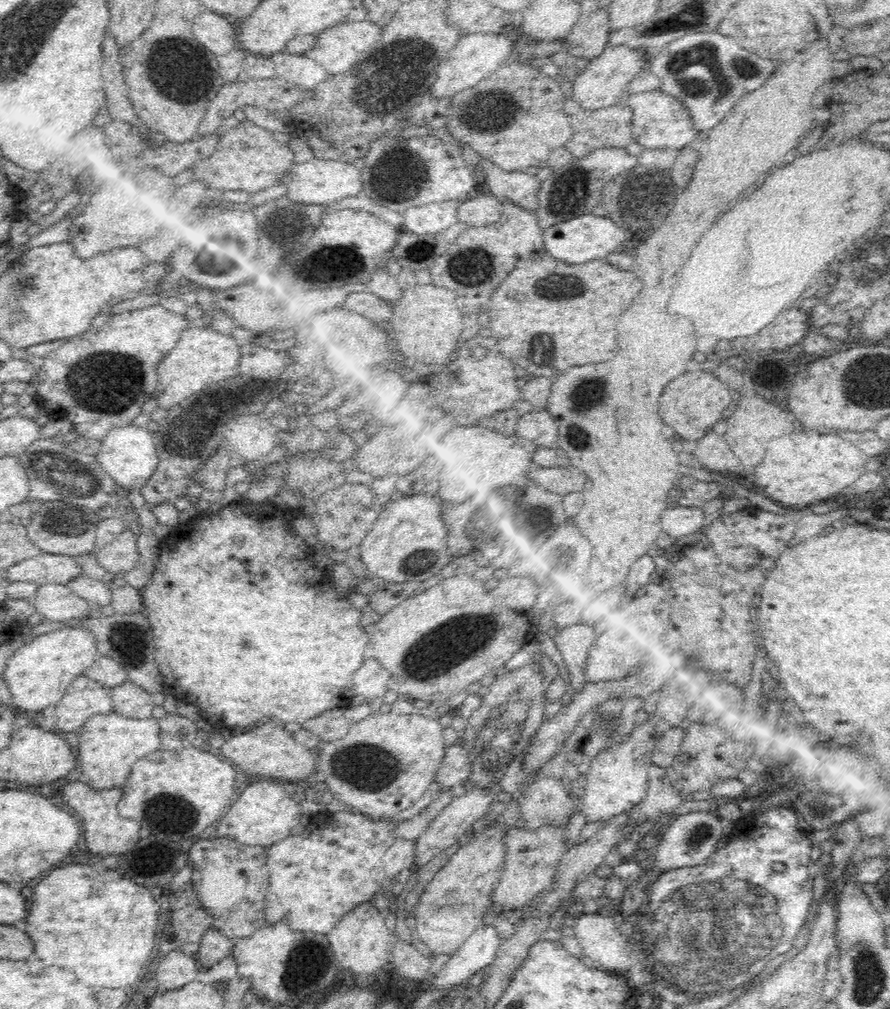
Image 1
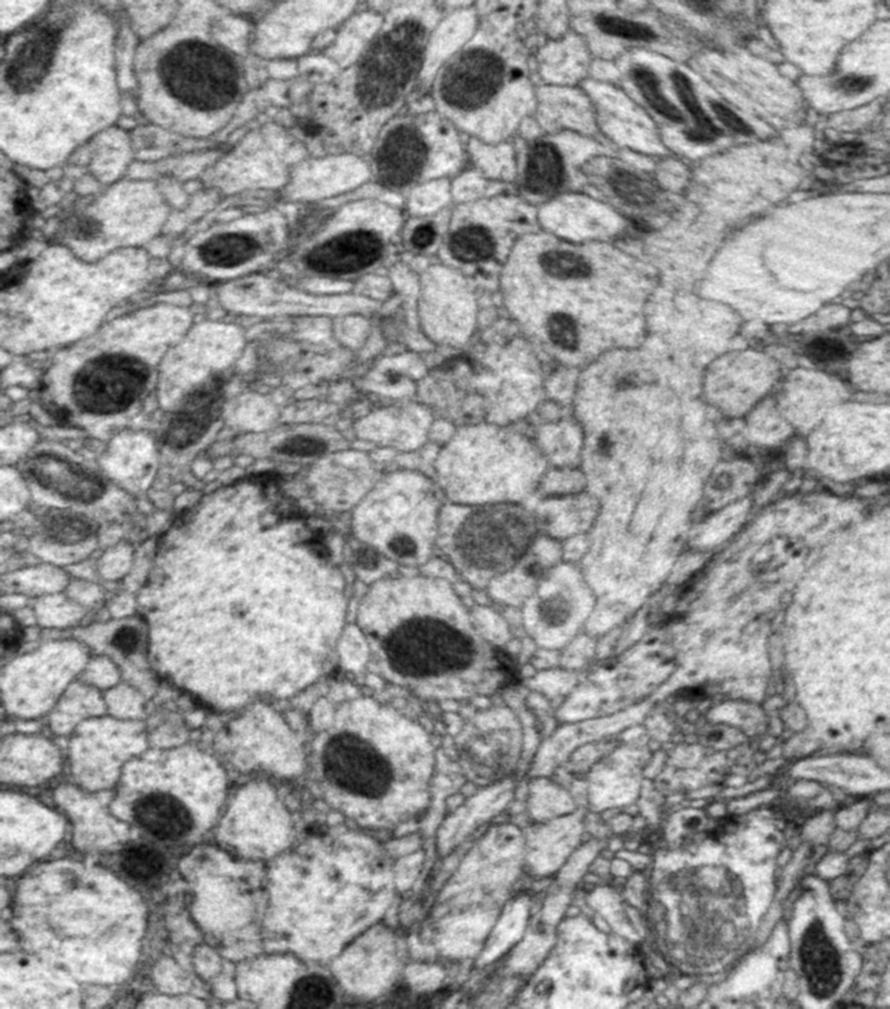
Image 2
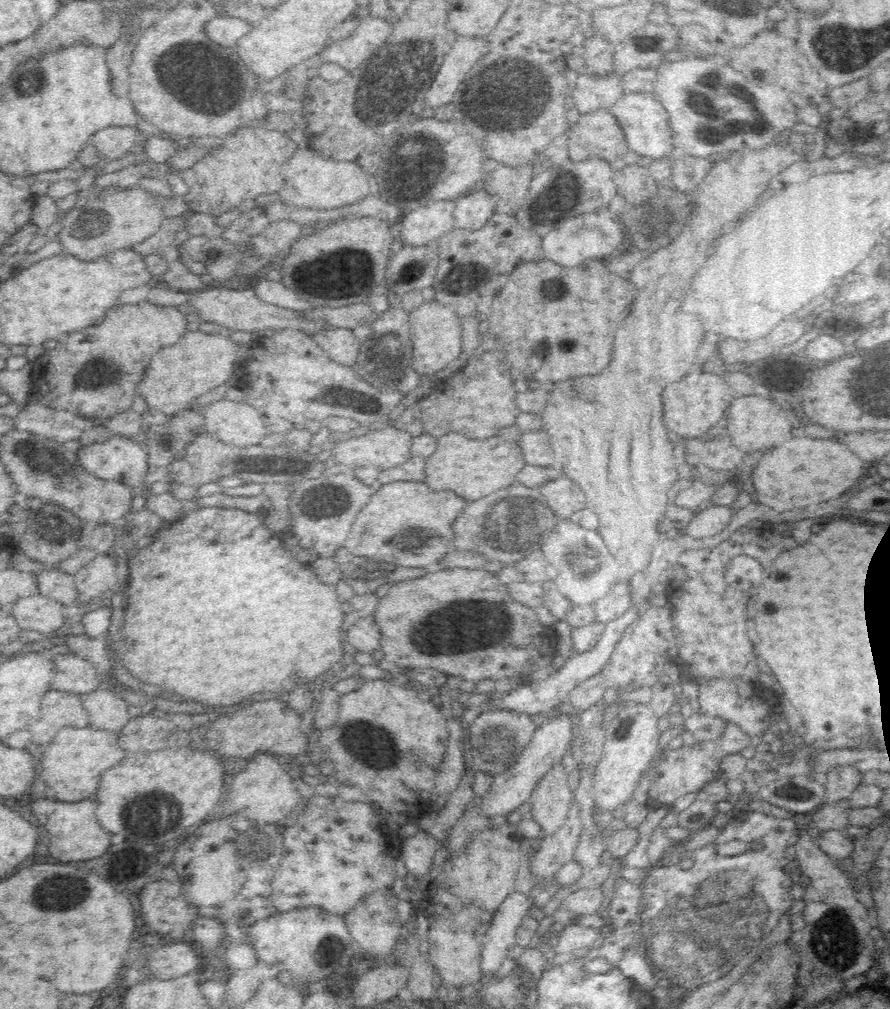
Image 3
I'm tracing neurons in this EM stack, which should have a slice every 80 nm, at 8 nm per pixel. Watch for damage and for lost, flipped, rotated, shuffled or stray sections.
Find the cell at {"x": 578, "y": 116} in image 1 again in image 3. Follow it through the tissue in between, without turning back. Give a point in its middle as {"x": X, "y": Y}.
{"x": 599, "y": 134}

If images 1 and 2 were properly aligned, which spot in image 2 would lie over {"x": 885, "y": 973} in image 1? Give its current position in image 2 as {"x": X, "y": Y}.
{"x": 839, "y": 971}

